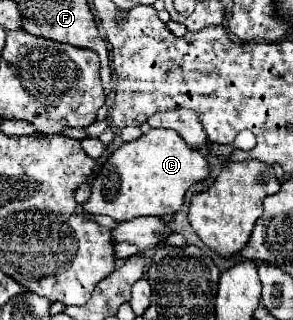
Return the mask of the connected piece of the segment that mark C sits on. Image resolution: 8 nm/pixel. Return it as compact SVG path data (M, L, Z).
M151 129L131 143L123 143L93 179L93 191L85 203L85 213L109 215L117 223L135 217L175 215L191 185L209 177L209 161L201 149L189 147L173 129Z

